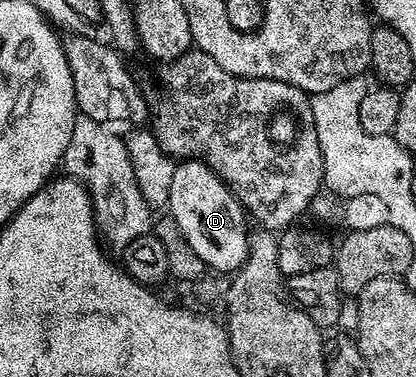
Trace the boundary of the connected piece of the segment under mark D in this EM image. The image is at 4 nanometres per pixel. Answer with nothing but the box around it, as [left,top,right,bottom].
[168,158,251,273]

